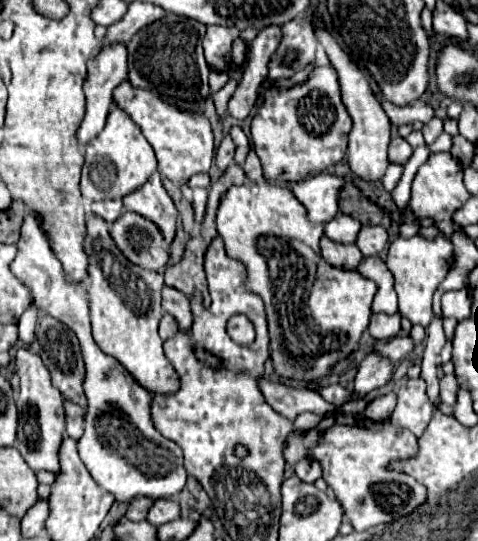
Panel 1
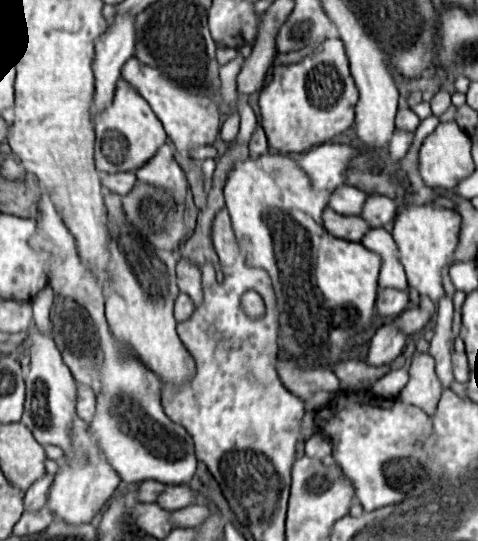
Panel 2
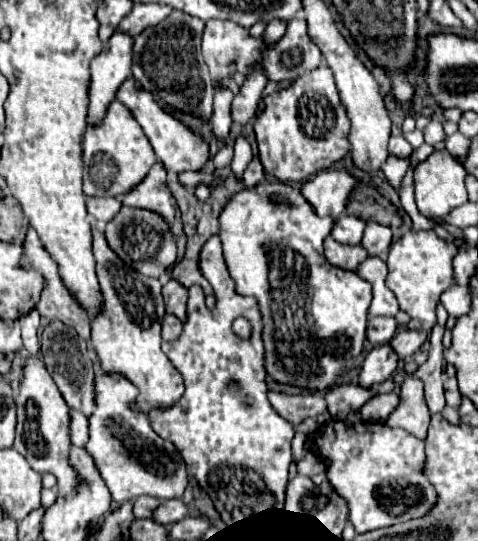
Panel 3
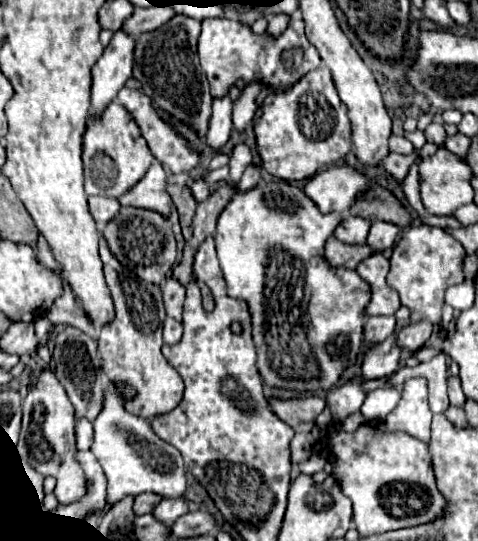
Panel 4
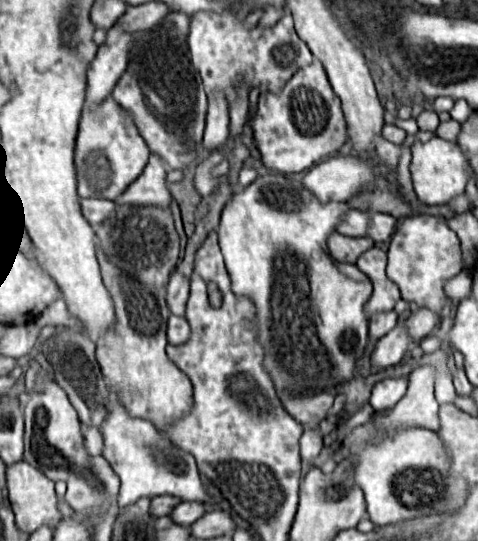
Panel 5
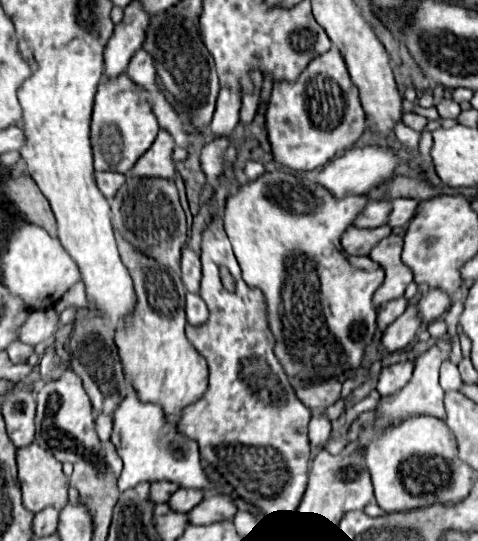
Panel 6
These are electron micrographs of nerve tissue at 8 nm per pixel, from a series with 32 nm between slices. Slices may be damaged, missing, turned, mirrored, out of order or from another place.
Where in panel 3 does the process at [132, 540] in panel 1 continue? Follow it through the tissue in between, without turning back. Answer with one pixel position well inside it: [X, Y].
[149, 537]

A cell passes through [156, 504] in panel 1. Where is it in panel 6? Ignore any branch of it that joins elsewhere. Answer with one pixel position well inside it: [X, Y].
[184, 500]

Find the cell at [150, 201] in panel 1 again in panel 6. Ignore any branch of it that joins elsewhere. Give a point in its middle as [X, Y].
[157, 161]

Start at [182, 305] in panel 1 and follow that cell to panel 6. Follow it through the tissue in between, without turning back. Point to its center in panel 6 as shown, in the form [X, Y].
[192, 271]

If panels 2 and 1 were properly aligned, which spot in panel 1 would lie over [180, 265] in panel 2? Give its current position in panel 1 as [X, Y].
[166, 288]

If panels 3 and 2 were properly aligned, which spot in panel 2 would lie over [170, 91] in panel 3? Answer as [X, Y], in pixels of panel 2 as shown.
[175, 67]

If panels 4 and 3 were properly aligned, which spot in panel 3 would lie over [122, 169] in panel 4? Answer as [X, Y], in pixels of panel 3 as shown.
[123, 167]

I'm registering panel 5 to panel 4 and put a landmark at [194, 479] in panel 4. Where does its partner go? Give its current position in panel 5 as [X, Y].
[207, 481]

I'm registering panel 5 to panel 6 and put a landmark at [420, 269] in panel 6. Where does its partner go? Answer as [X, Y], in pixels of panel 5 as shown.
[406, 286]

